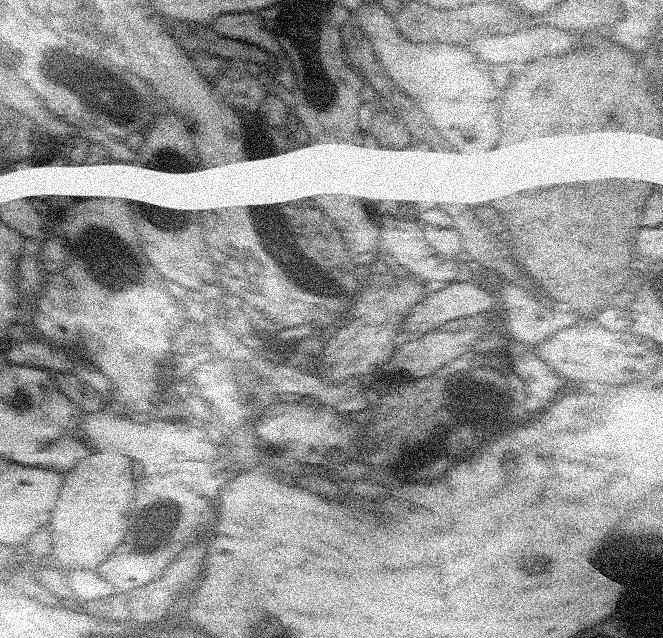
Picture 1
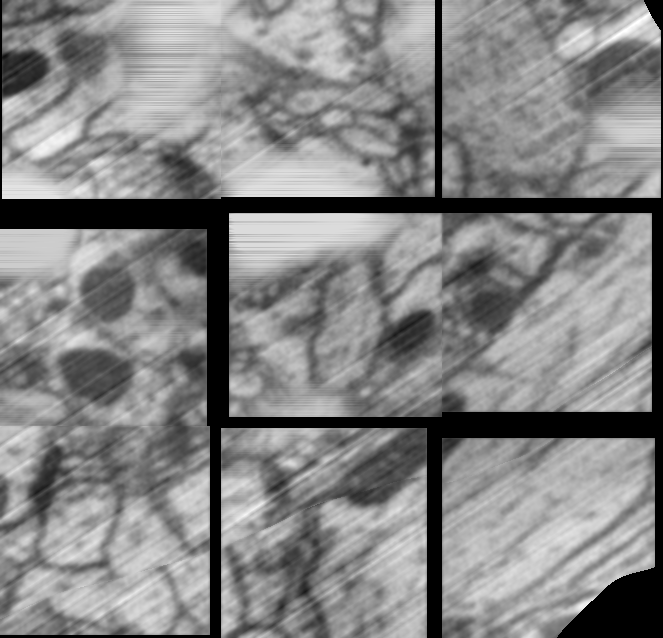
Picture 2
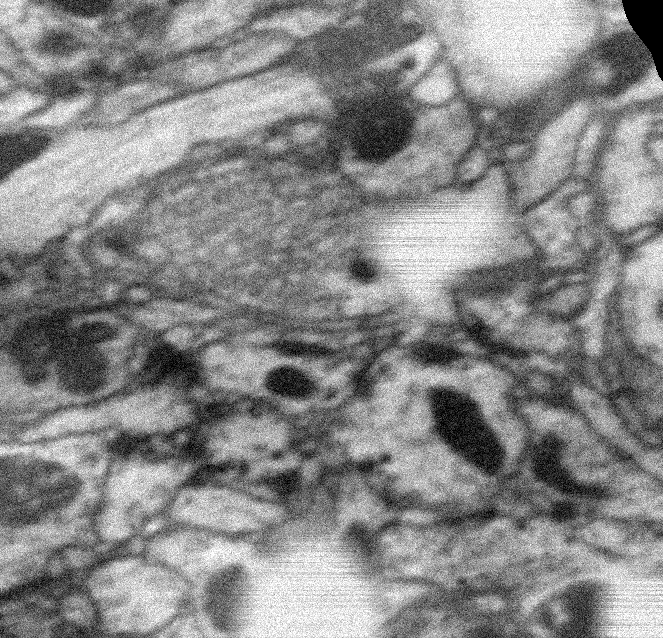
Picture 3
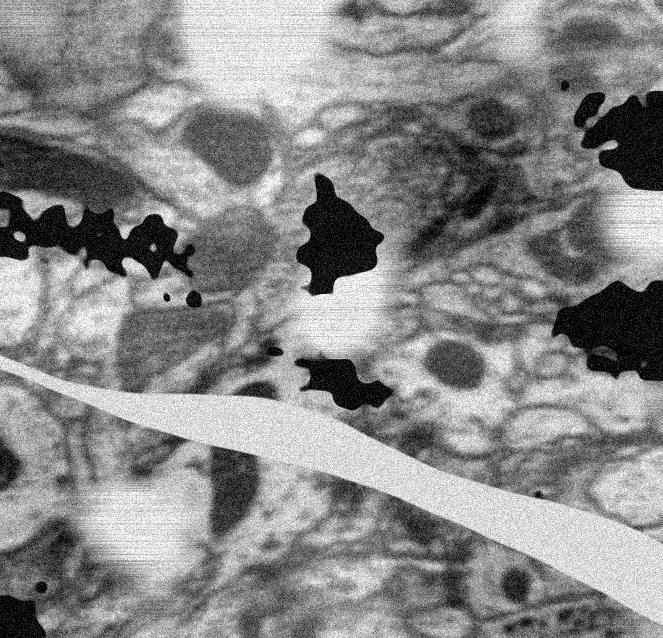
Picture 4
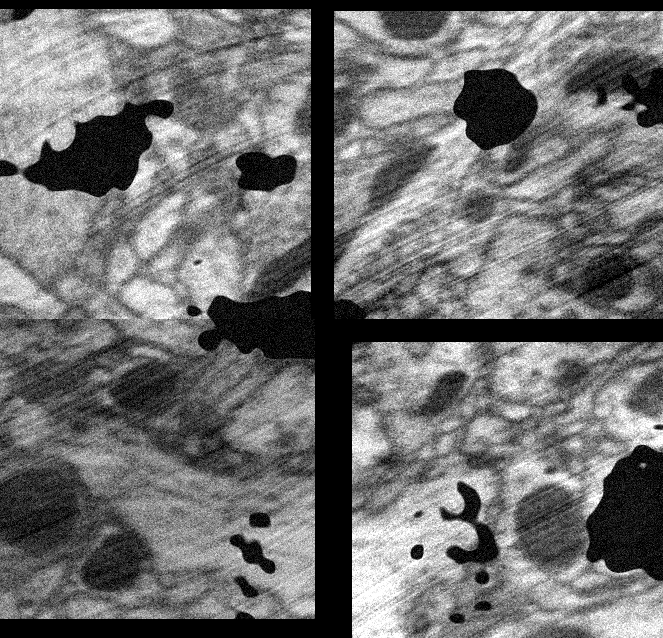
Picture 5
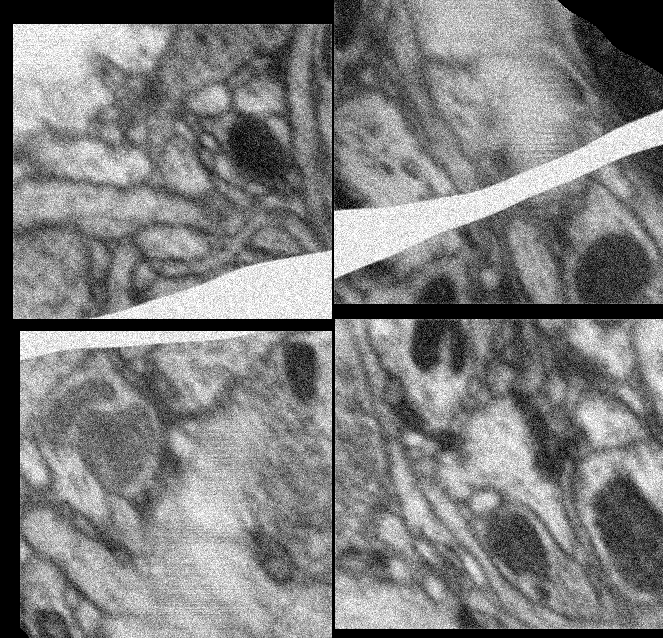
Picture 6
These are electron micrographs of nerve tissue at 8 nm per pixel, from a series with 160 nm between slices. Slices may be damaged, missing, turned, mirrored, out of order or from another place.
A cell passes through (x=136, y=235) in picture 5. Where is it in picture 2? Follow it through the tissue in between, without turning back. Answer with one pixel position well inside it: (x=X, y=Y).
(x=358, y=139)

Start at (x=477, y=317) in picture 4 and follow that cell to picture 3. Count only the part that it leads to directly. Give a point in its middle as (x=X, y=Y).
(x=297, y=379)

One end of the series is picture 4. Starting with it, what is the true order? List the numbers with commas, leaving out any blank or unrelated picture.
4, 3, 6, 5, 1, 2

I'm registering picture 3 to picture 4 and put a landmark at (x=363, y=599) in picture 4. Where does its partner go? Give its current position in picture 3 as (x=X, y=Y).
(x=399, y=584)

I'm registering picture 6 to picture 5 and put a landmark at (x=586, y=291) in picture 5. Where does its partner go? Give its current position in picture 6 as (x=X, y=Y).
(x=516, y=523)

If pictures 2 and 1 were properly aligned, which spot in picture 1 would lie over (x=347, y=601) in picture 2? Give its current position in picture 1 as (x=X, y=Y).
(x=214, y=584)

